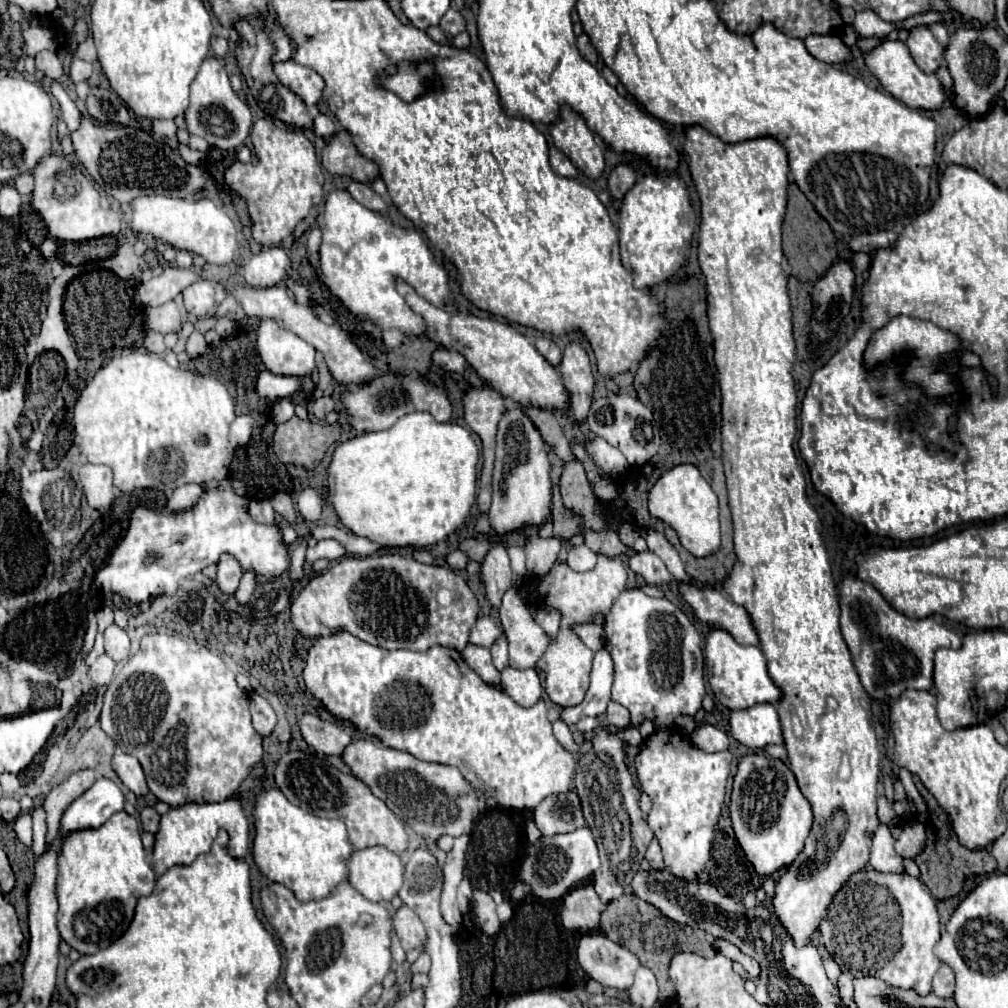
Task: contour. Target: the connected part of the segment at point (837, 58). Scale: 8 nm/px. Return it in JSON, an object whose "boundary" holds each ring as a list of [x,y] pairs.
{"boundary":[[[810,36],[804,40],[806,50],[820,62],[842,64],[852,60],[850,50],[838,36]]]}

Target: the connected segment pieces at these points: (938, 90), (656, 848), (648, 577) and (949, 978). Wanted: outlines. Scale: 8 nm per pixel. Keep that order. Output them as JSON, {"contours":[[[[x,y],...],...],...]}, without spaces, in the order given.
{"contours":[[[[882,42],[878,48],[868,52],[866,56],[866,66],[868,70],[880,80],[880,84],[900,102],[904,102],[910,108],[916,110],[940,110],[946,102],[946,94],[942,90],[942,84],[934,74],[924,74],[912,56],[908,54],[908,46],[904,42]]],[[[654,838],[654,840],[650,842],[650,846],[648,846],[646,860],[648,860],[648,862],[650,862],[650,866],[652,866],[652,868],[656,868],[656,870],[662,870],[662,868],[664,868],[662,848],[660,848],[660,844],[658,844],[658,840],[656,840],[656,838]]],[[[646,550],[642,554],[632,554],[628,558],[628,566],[636,574],[640,574],[646,580],[646,584],[650,584],[650,586],[668,584],[672,580],[670,572],[666,570],[666,564],[654,552],[650,552],[650,550]]],[[[942,964],[932,982],[932,992],[938,998],[952,998],[954,994],[954,970],[948,964]]]]}

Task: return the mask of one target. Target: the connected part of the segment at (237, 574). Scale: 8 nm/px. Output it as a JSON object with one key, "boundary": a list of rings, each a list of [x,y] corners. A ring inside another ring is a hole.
{"boundary":[[[220,558],[218,562],[218,578],[216,584],[220,586],[220,592],[226,596],[232,596],[238,588],[238,582],[242,578],[242,570],[234,558]]]}

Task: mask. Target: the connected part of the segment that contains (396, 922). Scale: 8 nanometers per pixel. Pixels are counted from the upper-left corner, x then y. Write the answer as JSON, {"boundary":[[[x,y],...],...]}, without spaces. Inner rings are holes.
{"boundary":[[[400,906],[396,910],[392,926],[394,926],[394,930],[396,930],[396,934],[398,934],[404,950],[418,948],[426,940],[426,930],[424,930],[422,920],[408,906]]]}

